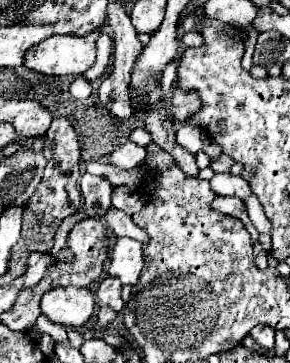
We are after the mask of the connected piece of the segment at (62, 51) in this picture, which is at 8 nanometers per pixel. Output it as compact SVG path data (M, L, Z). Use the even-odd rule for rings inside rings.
M104 27L86 37L52 35L26 51L24 67L44 75L82 75L96 61L96 37L102 31Z

